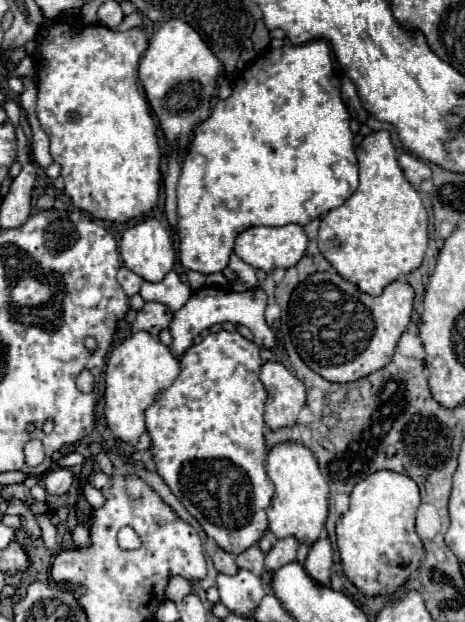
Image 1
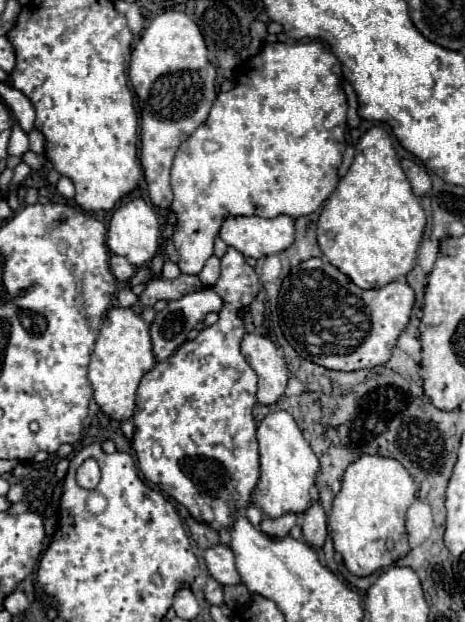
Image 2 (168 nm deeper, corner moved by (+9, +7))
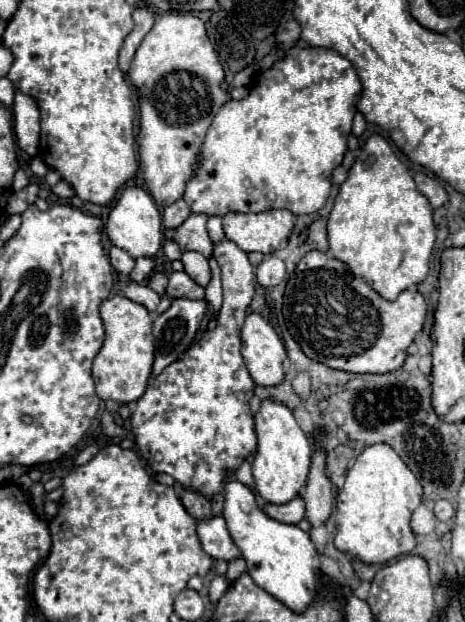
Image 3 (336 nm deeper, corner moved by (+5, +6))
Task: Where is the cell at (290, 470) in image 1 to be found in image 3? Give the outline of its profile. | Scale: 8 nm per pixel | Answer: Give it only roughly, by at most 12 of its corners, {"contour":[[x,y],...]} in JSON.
{"contour":[[275,399],[255,413],[255,489],[269,503],[303,491],[311,441]]}

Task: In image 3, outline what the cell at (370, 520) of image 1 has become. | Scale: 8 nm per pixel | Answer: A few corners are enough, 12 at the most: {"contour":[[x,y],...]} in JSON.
{"contour":[[387,443],[337,495],[335,547],[363,563],[411,553],[421,483]]}

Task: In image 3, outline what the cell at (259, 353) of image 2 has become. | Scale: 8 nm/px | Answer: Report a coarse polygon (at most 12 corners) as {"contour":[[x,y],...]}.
{"contour":[[249,313],[241,355],[257,385],[283,381],[283,341]]}

